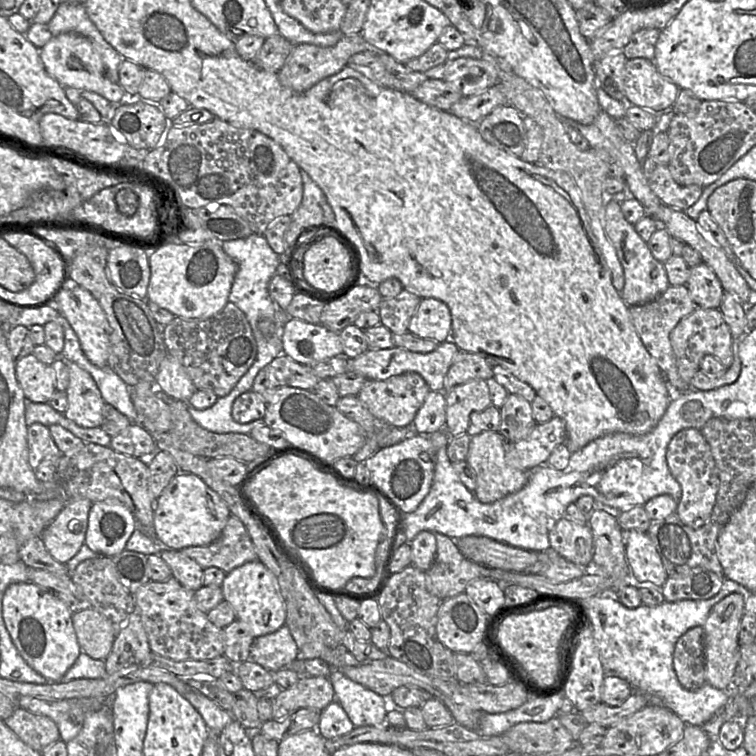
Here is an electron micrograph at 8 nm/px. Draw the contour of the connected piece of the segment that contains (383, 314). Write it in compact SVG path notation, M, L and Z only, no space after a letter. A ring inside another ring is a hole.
M404 288L397 296L382 299L377 310L381 324L388 328L392 334L408 332L410 319L416 312L421 299Z

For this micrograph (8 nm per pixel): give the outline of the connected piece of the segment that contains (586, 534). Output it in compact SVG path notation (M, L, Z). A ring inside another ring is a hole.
M561 518L548 533L550 548L581 568L592 565L593 535L591 528Z

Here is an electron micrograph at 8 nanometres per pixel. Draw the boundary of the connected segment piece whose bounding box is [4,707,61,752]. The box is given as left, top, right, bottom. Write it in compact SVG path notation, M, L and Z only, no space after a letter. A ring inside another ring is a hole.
M16 707L4 722L25 744L38 752L61 739L56 722L20 707Z

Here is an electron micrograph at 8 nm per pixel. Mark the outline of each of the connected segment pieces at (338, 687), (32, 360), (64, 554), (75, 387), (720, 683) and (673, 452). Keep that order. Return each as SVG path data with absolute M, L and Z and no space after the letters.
M340 669L329 675L335 700L343 707L355 727L389 725L386 715L398 707L390 696L379 695L348 678Z
M29 354L15 362L15 376L26 400L48 403L55 388L55 377L50 365Z
M87 498L70 499L41 537L51 556L66 564L85 543L89 511L93 502Z
M66 363L69 383L65 390L67 409L63 415L83 428L100 427L104 400L92 376L76 363Z
M731 593L711 609L704 629L705 678L711 686L730 690L739 667L739 627L744 614L744 600L739 593Z
M687 428L677 432L667 446L666 461L682 492L675 514L685 525L700 528L711 515L719 488L718 470L700 429Z

